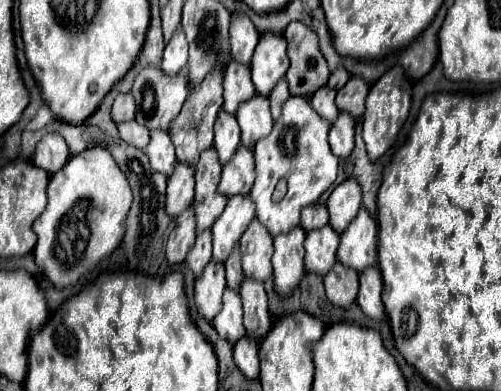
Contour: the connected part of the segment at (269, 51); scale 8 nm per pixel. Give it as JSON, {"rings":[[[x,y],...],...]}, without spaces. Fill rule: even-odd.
{"rings":[[[273,33],[261,35],[261,41],[251,61],[251,73],[257,93],[269,95],[271,89],[277,85],[277,81],[285,77],[287,69],[289,69],[289,57],[287,57],[287,43],[283,41],[283,37],[281,35],[275,37]]]}

